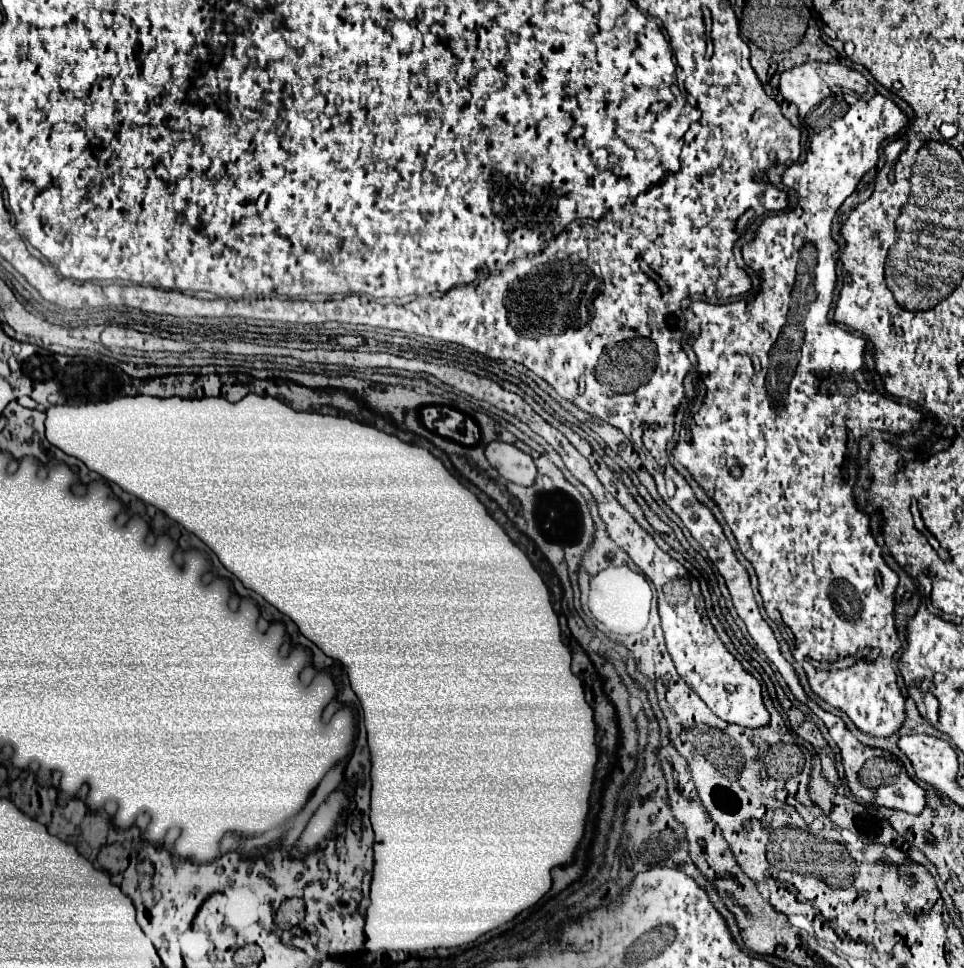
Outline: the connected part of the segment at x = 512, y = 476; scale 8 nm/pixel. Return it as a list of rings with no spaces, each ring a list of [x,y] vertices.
[[[493,440],[483,446],[487,462],[509,482],[521,484],[521,486],[531,486],[535,482],[537,468],[525,452],[519,448],[505,444],[501,440]]]

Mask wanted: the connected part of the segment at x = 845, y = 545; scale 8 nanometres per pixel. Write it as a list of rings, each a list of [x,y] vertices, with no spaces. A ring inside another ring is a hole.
[[[807,62],[801,66],[795,66],[787,72],[781,74],[781,82],[779,82],[779,90],[783,94],[783,98],[791,104],[795,104],[799,108],[799,120],[803,122],[803,126],[809,132],[809,156],[803,164],[793,164],[785,170],[785,174],[781,176],[783,184],[787,188],[793,188],[797,192],[797,206],[793,208],[793,212],[781,212],[781,214],[773,214],[767,216],[759,228],[755,230],[755,238],[749,240],[747,244],[743,244],[741,252],[743,252],[743,260],[745,264],[761,274],[761,290],[755,294],[755,298],[744,302],[742,300],[727,303],[727,304],[709,304],[709,302],[691,302],[691,310],[695,312],[695,316],[699,316],[701,320],[701,332],[693,342],[693,352],[697,356],[697,372],[707,388],[703,406],[695,412],[693,416],[693,424],[691,424],[691,436],[689,438],[679,438],[677,446],[673,448],[673,458],[683,464],[693,480],[705,490],[705,494],[719,506],[727,526],[731,528],[741,554],[753,564],[757,580],[759,580],[759,594],[763,598],[763,606],[769,610],[777,610],[783,618],[783,622],[791,628],[793,636],[795,636],[795,652],[799,658],[811,658],[817,662],[837,662],[837,658],[847,658],[847,656],[855,656],[859,648],[877,648],[881,644],[881,640],[885,640],[885,626],[895,626],[893,618],[895,618],[895,588],[897,588],[897,574],[885,564],[883,556],[881,556],[881,548],[877,546],[869,524],[861,524],[861,522],[869,522],[869,516],[865,512],[861,512],[855,504],[853,498],[853,484],[851,482],[843,482],[843,462],[845,462],[845,450],[847,450],[847,438],[849,432],[853,432],[853,436],[857,440],[861,440],[869,430],[885,430],[889,434],[909,434],[915,432],[919,428],[919,424],[925,420],[925,416],[911,408],[909,404],[903,402],[895,402],[894,399],[887,398],[876,391],[867,391],[861,388],[861,392],[853,394],[853,396],[843,396],[839,392],[839,382],[845,380],[853,380],[855,372],[859,370],[859,366],[865,364],[865,338],[857,338],[855,334],[849,334],[845,330],[841,330],[839,326],[835,326],[833,322],[827,320],[827,312],[831,308],[831,296],[835,290],[835,282],[837,282],[837,274],[835,274],[835,258],[833,254],[839,250],[839,246],[833,242],[831,238],[831,220],[837,214],[839,206],[843,204],[843,200],[853,194],[855,186],[859,184],[859,180],[863,178],[863,174],[873,168],[877,164],[877,148],[881,146],[881,142],[889,136],[895,136],[905,124],[907,124],[907,116],[903,114],[903,110],[889,98],[881,96],[875,92],[875,88],[867,82],[867,78],[863,74],[859,74],[853,68],[847,68],[843,64],[825,64],[825,62]],[[799,274],[803,274],[803,282],[797,278]],[[739,466],[741,474],[735,476],[733,468]]]

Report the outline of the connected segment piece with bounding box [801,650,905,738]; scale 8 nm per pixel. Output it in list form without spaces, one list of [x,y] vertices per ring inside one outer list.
[[[883,650],[877,662],[871,660],[857,660],[855,666],[845,670],[815,670],[809,662],[801,662],[811,690],[825,700],[829,706],[843,710],[851,722],[865,732],[867,736],[875,738],[889,738],[893,736],[905,722],[905,698],[897,686],[895,670],[891,668],[893,656],[889,650]]]

